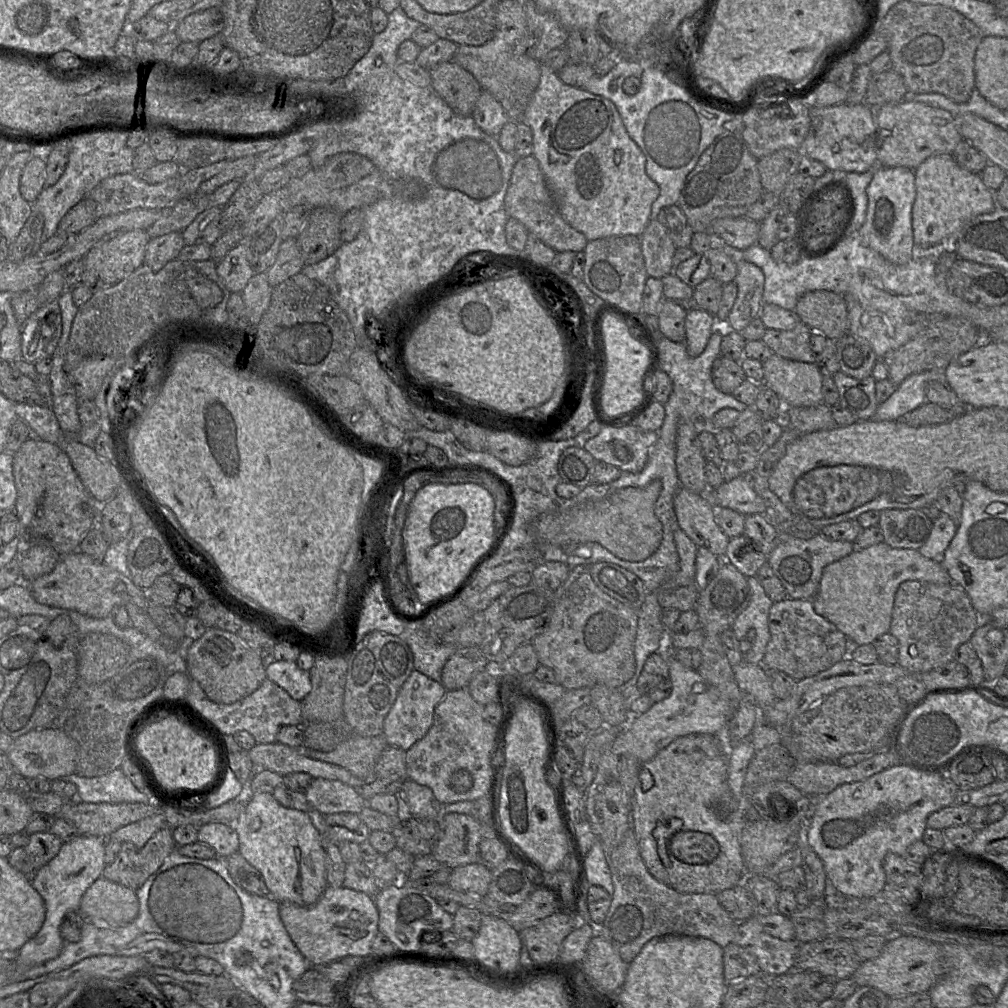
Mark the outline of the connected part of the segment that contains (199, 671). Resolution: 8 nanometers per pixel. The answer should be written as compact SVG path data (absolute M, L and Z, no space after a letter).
M217 627L207 628L202 637L186 642L184 657L189 677L196 680L208 698L216 703L235 703L252 694L266 679L262 658L237 633Z

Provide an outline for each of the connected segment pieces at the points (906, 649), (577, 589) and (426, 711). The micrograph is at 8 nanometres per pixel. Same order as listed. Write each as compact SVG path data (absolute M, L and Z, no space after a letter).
M918 580L905 581L899 586L895 595L892 621L889 630L889 632L892 635L894 635L899 641L899 654L898 654L897 664L903 667L910 674L920 675L936 667L945 665L950 661L954 661L953 657L956 649L963 643L969 643L973 633L975 632L977 627L981 624L981 622L982 620L980 619L980 616L978 615L977 611L973 607L971 599L969 598L967 593L963 590L963 588L961 588L961 586L958 586L955 583L951 583L947 585L939 585L939 584L918 581Z
M589 566L571 567L568 578L554 592L554 609L548 626L531 641L539 664L552 669L556 683L566 690L594 685L619 688L633 677L636 669L634 646L638 627L638 611L603 592L593 581Z
M414 669L400 688L396 701L385 718L383 735L388 745L407 751L421 740L432 727L435 709L447 691L442 683Z

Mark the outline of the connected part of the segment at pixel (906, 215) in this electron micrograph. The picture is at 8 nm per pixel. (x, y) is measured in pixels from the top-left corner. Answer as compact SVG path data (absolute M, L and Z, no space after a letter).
M879 167L866 189L868 207L860 239L864 246L879 253L893 264L912 260L914 245L912 207L916 198L914 171L906 167Z

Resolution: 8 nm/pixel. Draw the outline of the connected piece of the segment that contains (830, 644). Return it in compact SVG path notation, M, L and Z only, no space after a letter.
M787 598L774 602L768 618L770 640L761 665L799 681L832 667L850 655L850 640L834 624L817 614L812 600Z

